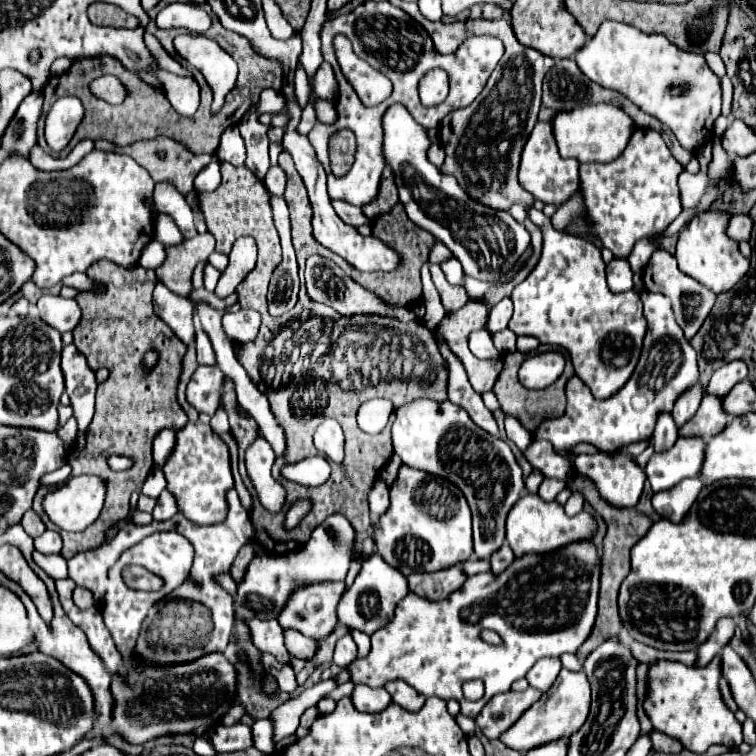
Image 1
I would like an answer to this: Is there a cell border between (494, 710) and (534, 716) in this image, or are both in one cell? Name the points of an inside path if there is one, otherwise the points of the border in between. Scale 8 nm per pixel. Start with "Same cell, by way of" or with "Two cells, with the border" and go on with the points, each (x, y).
Two cells, with the border (500, 739), (500, 736), (509, 727), (512, 727), (517, 722), (517, 719), (533, 703), (536, 703), (541, 698), (543, 690)

